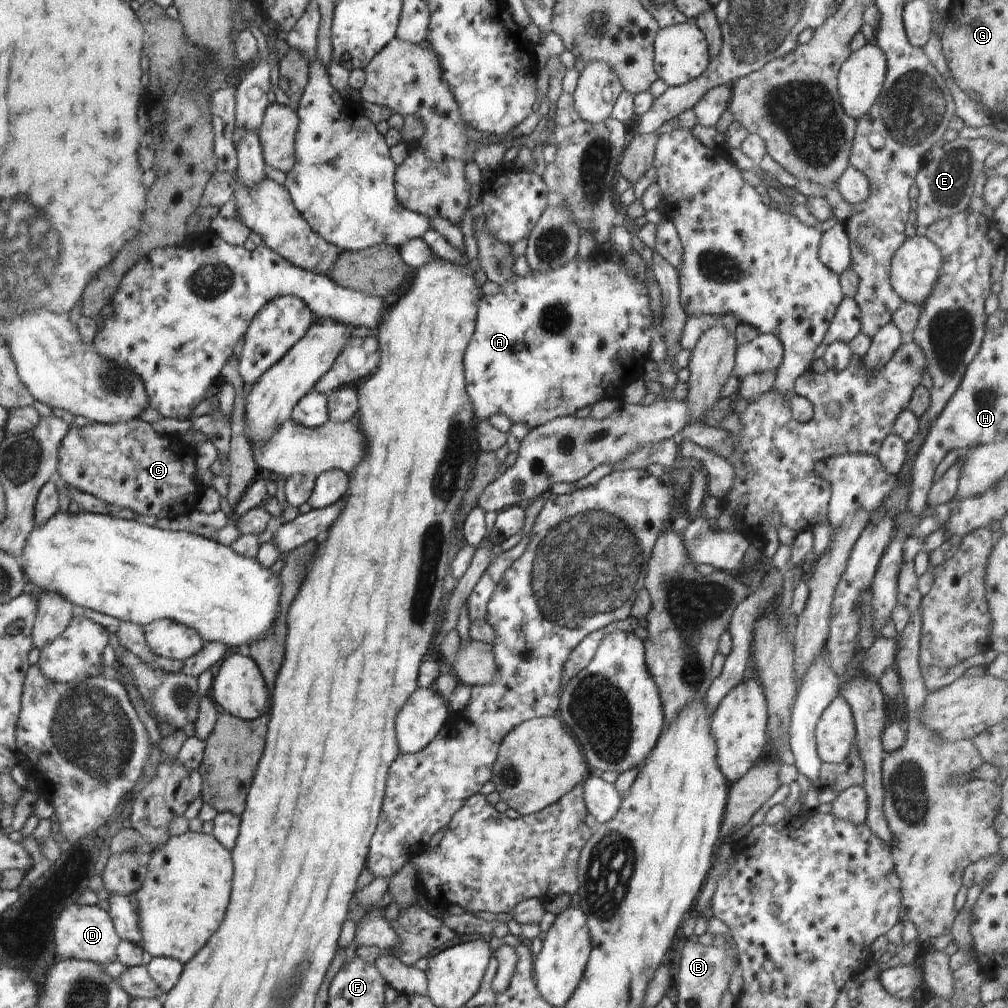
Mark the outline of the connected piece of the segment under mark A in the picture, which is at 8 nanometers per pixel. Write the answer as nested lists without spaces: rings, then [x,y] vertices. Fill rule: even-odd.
[[[596,247],[590,258],[586,260],[579,261],[576,258],[553,271],[533,273],[529,278],[514,274],[503,284],[503,288],[499,288],[497,294],[490,296],[481,294],[475,331],[466,347],[463,358],[465,387],[475,410],[475,419],[486,421],[493,414],[504,414],[511,420],[512,424],[526,424],[529,429],[533,429],[546,424],[550,419],[572,416],[576,410],[592,406],[602,399],[618,399],[630,382],[642,378],[643,364],[647,359],[650,359],[650,342],[656,331],[652,329],[649,296],[642,294],[642,290],[647,287],[647,284],[639,283],[630,277],[622,261],[622,256],[618,256],[614,252],[604,253]]]

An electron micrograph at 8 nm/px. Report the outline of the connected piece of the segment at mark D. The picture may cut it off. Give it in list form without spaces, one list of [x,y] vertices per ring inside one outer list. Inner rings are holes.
[[[70,904],[54,921],[54,946],[62,958],[87,960],[105,966],[117,960],[121,941],[109,912],[98,905]]]

